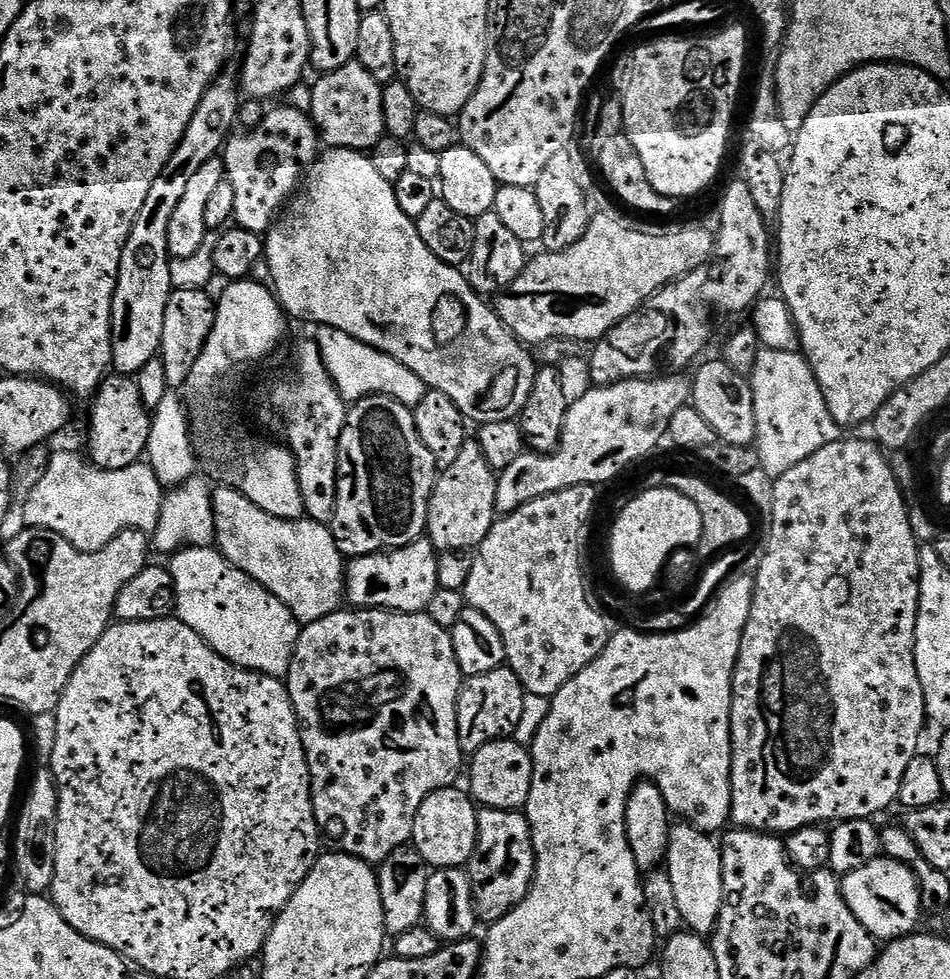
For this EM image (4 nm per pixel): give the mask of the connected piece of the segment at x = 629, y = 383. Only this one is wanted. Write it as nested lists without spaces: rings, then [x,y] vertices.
[[[684,374],[668,375],[672,376],[661,375],[659,378],[623,380],[617,384],[592,386],[578,402],[569,404],[560,445],[555,452],[537,454],[531,450],[525,451],[523,456],[519,456],[512,465],[506,466],[504,472],[497,475],[497,513],[500,516],[508,516],[526,502],[534,502],[534,498],[542,498],[546,494],[554,494],[570,486],[608,484],[623,468],[628,468],[635,460],[650,455],[659,446],[660,439],[663,441],[667,437],[670,418],[674,418],[677,410],[686,407],[692,394],[689,377],[684,377]]]

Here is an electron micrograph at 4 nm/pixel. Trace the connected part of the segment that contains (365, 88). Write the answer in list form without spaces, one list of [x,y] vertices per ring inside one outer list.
[[[355,62],[333,72],[325,72],[317,84],[311,85],[312,107],[310,115],[316,131],[328,148],[349,148],[367,153],[384,137],[384,89],[363,66]]]

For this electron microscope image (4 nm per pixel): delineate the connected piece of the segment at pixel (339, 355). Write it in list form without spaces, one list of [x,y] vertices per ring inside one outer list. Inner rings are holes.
[[[317,327],[315,332],[314,339],[322,354],[322,362],[344,401],[365,400],[367,396],[389,396],[414,410],[418,402],[422,402],[424,395],[430,391],[428,385],[422,382],[422,378],[414,374],[414,370],[406,370],[406,366],[390,358],[390,354],[374,346],[366,346],[366,342],[358,342],[358,338],[342,334],[342,330]]]

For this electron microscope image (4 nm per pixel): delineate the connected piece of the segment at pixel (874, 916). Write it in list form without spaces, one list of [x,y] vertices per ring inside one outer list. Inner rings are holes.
[[[887,858],[866,862],[866,866],[861,866],[859,870],[843,876],[840,880],[840,889],[846,906],[850,906],[850,914],[854,914],[854,918],[858,918],[858,922],[862,922],[862,926],[866,926],[866,930],[877,941],[898,940],[901,936],[911,936],[917,931],[916,923],[920,920],[920,912],[922,913],[920,883],[917,882],[911,868],[906,867],[902,862]]]

